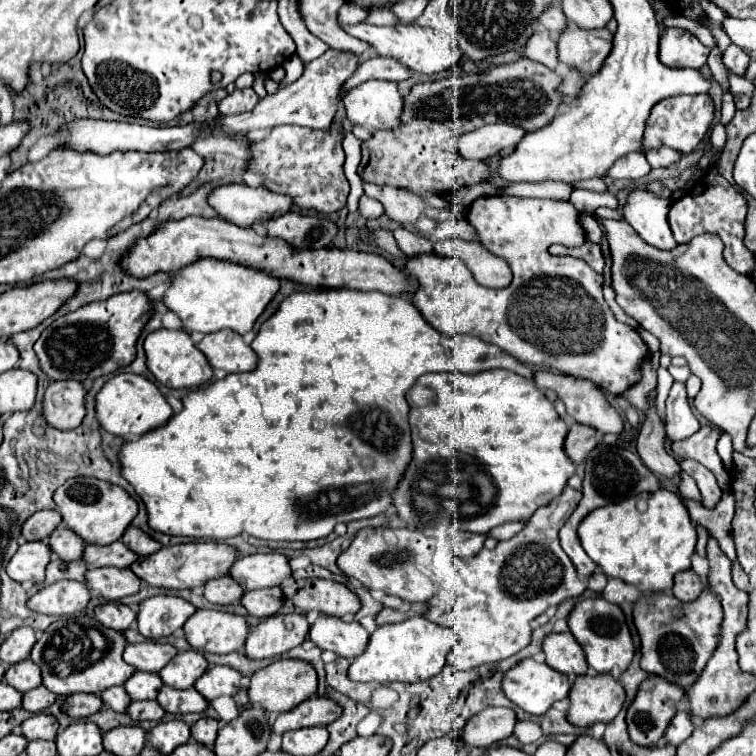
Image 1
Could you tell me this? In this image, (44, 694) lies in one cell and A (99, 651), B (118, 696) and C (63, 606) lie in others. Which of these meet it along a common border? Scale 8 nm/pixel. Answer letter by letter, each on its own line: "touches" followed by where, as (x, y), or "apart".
A: touches (49, 690)
B: apart
C: apart

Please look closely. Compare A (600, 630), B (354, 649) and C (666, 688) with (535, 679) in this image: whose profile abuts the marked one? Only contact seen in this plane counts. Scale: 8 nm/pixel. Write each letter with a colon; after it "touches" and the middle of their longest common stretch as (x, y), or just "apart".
A: apart
B: apart
C: apart

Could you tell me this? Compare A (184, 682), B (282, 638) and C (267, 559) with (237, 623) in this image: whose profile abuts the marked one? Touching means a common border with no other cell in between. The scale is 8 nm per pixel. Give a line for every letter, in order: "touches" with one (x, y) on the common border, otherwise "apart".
A: touches (196, 649)
B: touches (246, 638)
C: apart

